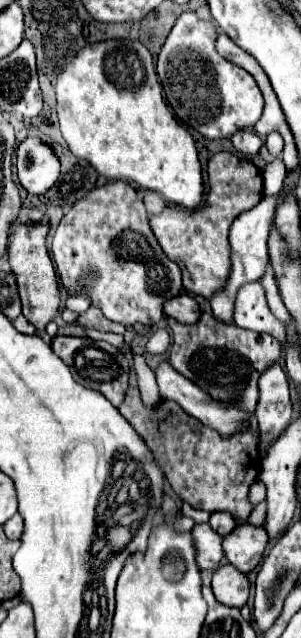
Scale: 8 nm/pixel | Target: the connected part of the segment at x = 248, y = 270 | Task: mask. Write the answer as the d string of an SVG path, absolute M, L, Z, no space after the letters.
M264 196L252 210L246 210L236 218L236 222L230 228L230 242L232 242L232 272L228 278L228 284L222 292L218 292L212 298L212 312L218 320L224 324L234 324L232 322L232 306L236 292L242 284L254 282L264 274L266 262L268 262L268 234L272 230L274 218L276 218L276 208L278 208L278 196Z

